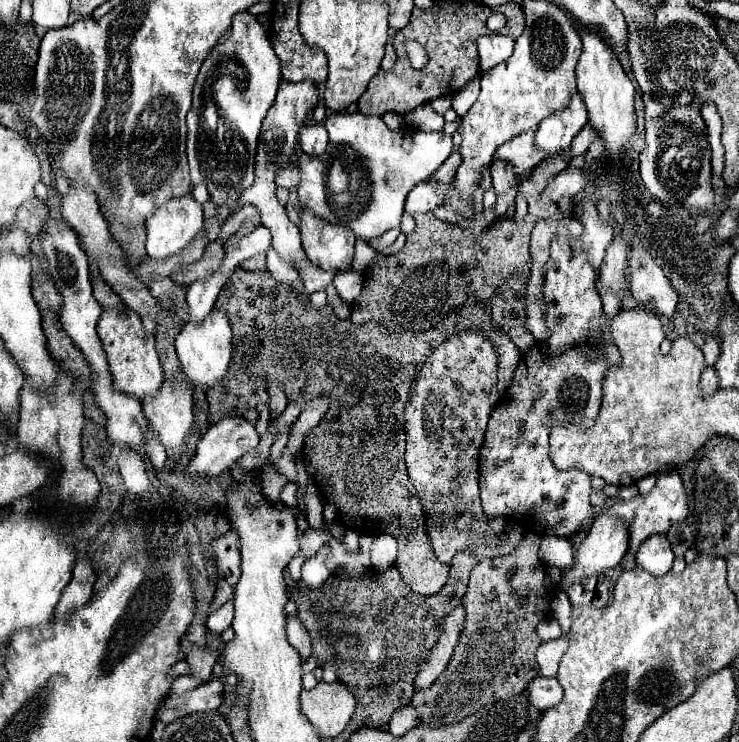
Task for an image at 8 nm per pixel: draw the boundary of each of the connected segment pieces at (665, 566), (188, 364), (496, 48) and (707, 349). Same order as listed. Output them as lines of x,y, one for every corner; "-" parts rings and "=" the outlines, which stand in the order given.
652,535
650,539
646,539
646,543
642,543
636,553
636,565
656,577
666,575
672,567
672,561
674,553
666,535
=
212,309
202,323
184,325
176,335
176,353
182,371
192,387
200,387
202,391
208,391
214,385
218,385
224,379
232,357
232,327
228,317
222,311
=
492,33
482,35
476,41
476,45
478,45
478,67
480,71
488,71
512,55
514,39
500,33
=
706,335
700,349
706,353
706,357
708,357
708,361
710,361
708,365
712,365
712,363
718,359
718,355
720,355
720,341
718,341
718,337

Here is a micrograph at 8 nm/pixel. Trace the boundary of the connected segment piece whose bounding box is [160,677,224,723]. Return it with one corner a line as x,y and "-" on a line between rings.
210,679
208,683
184,693
184,695
170,695
168,697
168,707
162,713
160,721
170,723
176,717
188,715
188,713
204,713
204,711
216,711
222,705
224,697
224,687
220,679

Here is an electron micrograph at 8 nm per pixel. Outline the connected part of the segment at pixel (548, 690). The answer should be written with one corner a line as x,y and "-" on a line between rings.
534,677
528,685
528,701
540,709
546,711
546,707
552,707
560,703
562,699
562,687
554,677

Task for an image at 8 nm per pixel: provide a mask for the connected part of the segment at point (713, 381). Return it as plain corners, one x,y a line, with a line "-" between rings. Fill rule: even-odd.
706,367
702,373
702,381
700,381
700,391
704,395
710,395
714,389
718,389
718,375
714,371
714,367

